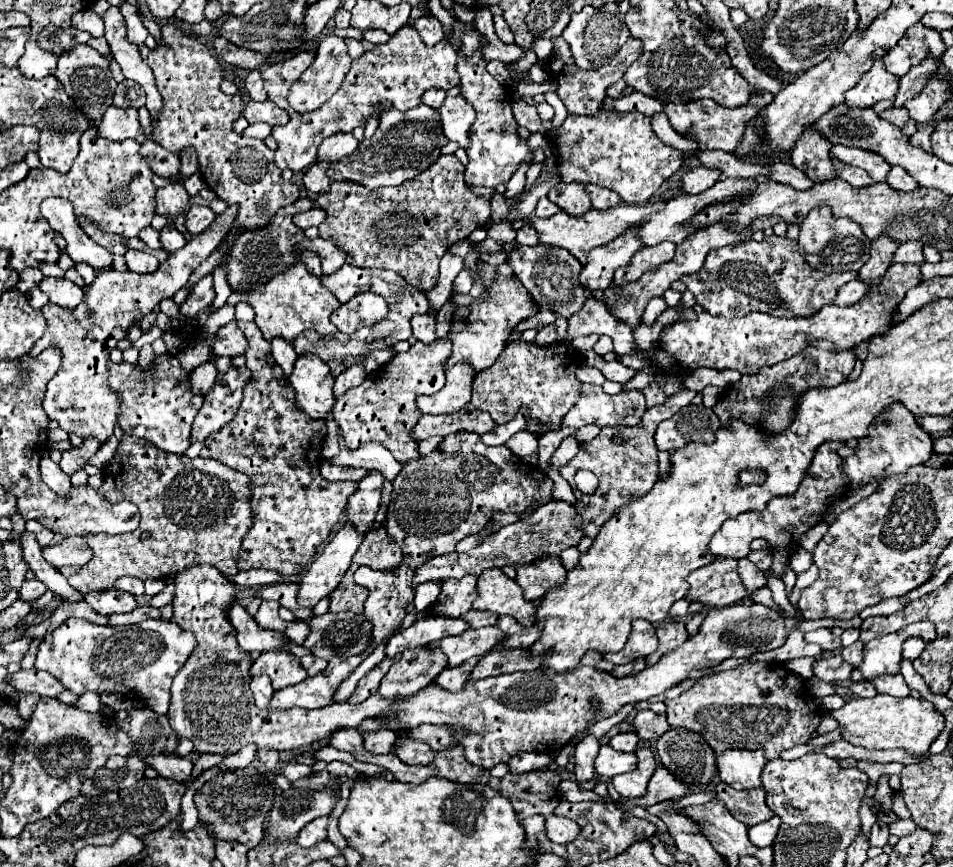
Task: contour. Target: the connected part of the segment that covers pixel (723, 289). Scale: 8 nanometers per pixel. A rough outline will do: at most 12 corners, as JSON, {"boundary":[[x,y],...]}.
{"boundary":[[788,237],[712,249],[682,283],[710,315],[810,317],[856,279]]}

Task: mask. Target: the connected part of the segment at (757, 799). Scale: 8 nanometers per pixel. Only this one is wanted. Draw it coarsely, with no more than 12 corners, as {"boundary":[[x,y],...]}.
{"boundary":[[716,785],[730,815],[752,827],[774,813],[764,789],[734,791]]}

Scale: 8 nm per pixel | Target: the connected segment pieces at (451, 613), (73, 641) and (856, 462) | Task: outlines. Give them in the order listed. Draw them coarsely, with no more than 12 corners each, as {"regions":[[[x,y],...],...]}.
{"regions":[[[476,577],[444,579],[428,617],[462,617],[472,609]],[[72,619],[34,667],[166,715],[196,639],[172,621]],[[900,403],[844,459],[850,485],[928,461],[932,437]]]}

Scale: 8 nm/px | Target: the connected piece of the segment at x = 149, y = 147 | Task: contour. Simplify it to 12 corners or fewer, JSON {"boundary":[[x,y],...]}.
{"boundary":[[150,139],[140,143],[158,177],[180,183],[180,159]]}

